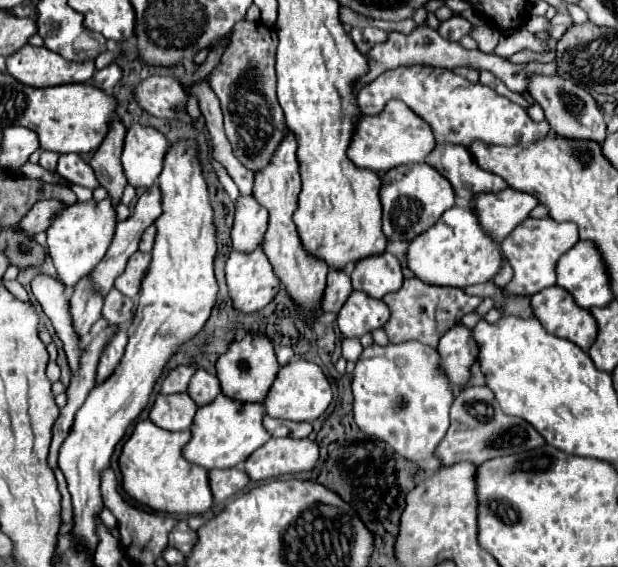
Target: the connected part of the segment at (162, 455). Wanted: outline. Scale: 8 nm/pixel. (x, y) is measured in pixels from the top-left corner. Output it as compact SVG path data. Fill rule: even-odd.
M144 419L136 423L136 429L128 437L118 457L122 473L122 489L138 505L154 513L168 515L202 515L212 507L212 491L208 487L208 471L200 465L192 465L182 457L182 447L188 443L190 431L170 433Z

